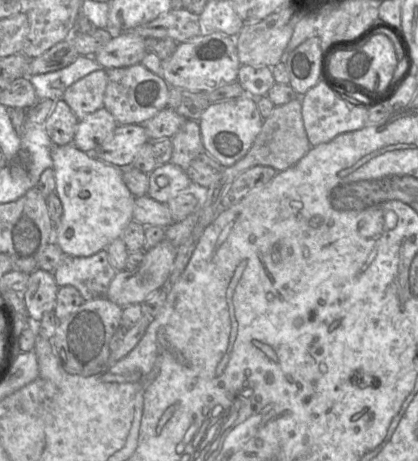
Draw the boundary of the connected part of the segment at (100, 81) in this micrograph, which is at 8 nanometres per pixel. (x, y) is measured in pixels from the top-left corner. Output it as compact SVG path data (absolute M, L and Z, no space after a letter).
M102 68L69 86L63 94L62 100L80 120L104 106L106 87L107 71Z

